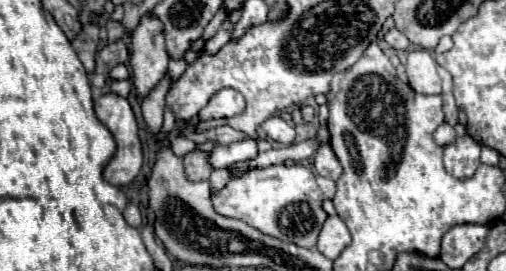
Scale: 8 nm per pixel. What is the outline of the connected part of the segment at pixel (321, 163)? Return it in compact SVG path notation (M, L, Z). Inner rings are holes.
M322 145L316 153L316 159L314 159L314 167L316 171L322 175L322 177L328 177L332 181L336 181L340 175L342 175L342 165L338 161L338 157L334 155L332 147L330 145Z

